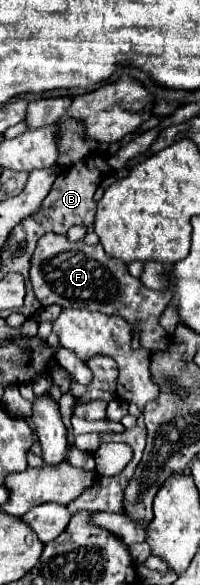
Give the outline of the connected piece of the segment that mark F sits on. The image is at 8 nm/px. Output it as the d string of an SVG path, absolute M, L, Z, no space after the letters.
M45 234L37 240L37 248L31 256L29 278L41 306L59 304L61 308L87 308L103 314L119 314L133 328L141 330L143 348L147 350L165 348L165 340L169 336L159 326L159 316L171 302L173 292L149 290L147 286L143 286L139 278L133 278L129 274L125 262L107 256L101 244L87 246L83 242L71 242L65 236Z

